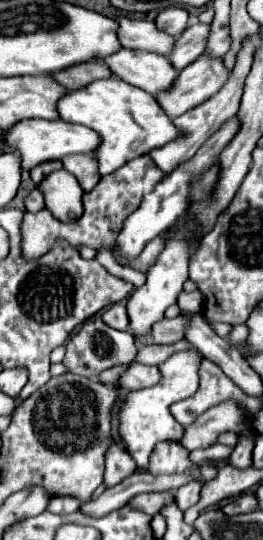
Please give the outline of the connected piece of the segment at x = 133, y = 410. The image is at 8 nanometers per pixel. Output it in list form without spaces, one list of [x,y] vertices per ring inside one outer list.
[[[196,349],[190,351],[178,351],[170,355],[166,361],[158,365],[160,369],[160,381],[152,387],[140,389],[140,391],[130,391],[120,407],[118,421],[120,421],[120,439],[128,453],[134,457],[138,467],[148,467],[150,455],[160,441],[178,441],[184,433],[182,425],[172,417],[170,405],[190,397],[198,389],[198,361],[202,355]]]

